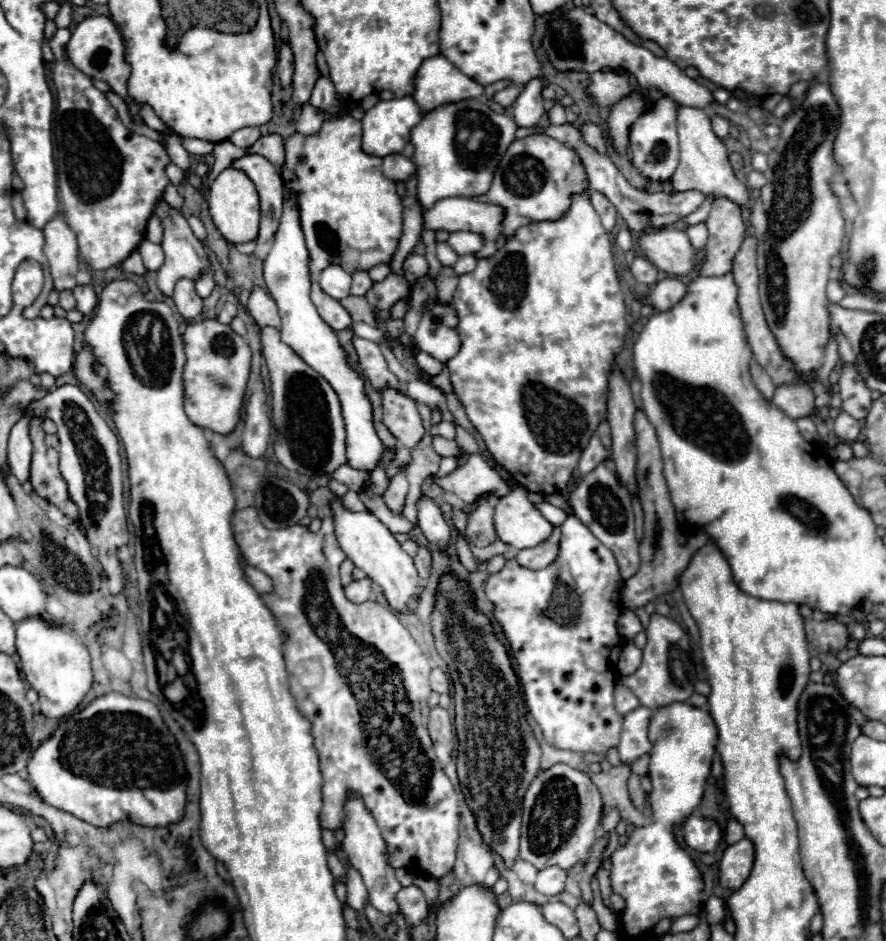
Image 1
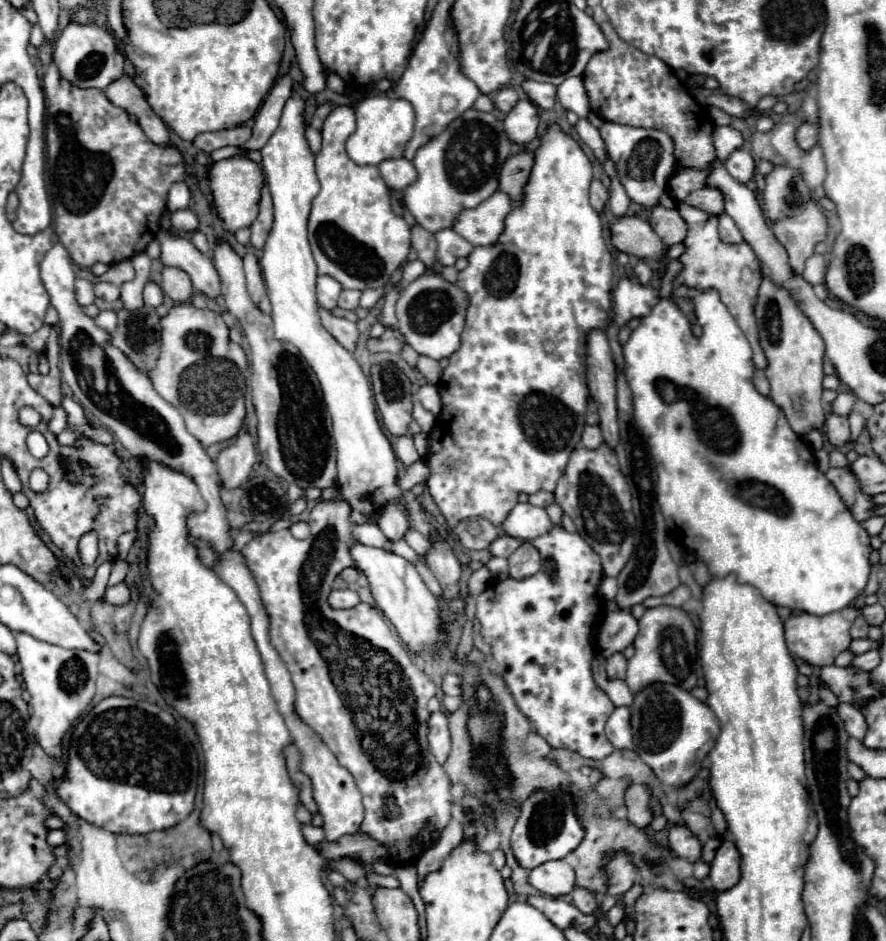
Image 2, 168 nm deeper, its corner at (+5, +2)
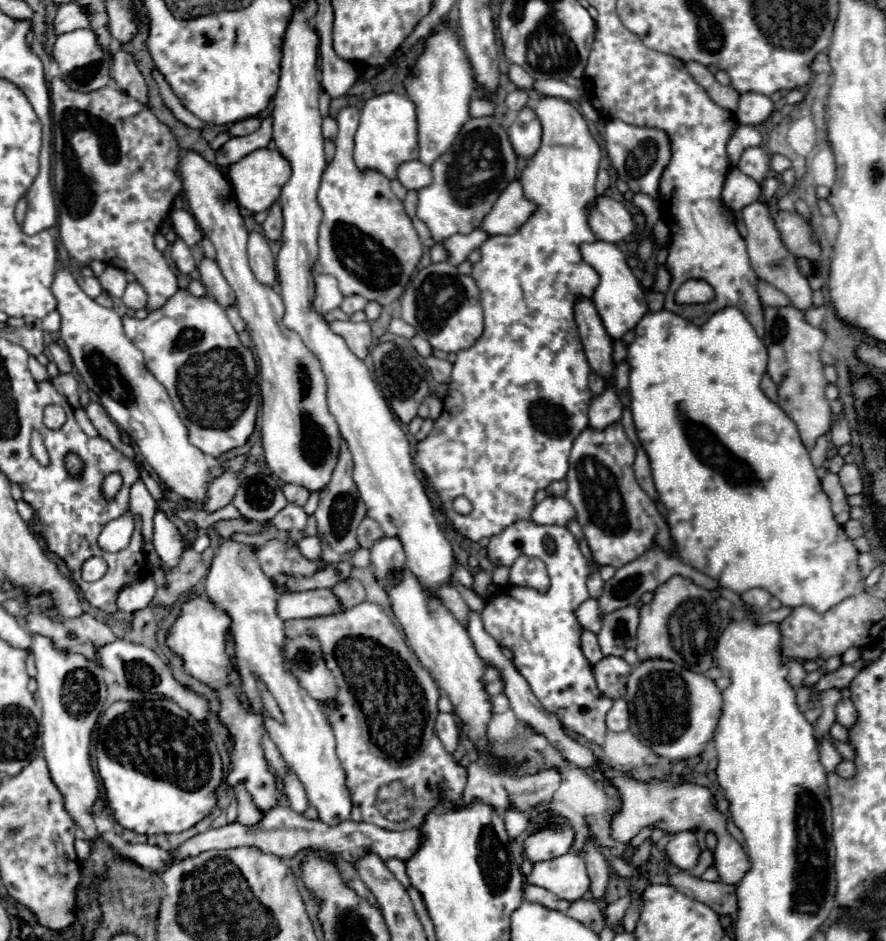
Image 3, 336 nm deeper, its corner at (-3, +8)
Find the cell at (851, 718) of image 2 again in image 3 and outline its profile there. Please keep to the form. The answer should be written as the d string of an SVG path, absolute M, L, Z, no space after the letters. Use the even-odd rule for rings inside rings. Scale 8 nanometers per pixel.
M846 696L836 704L836 722L846 728L854 726L854 722L856 722L856 708L854 708L852 700Z

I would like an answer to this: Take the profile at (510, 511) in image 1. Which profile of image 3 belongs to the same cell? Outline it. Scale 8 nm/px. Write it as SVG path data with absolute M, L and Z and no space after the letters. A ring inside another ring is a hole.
M554 496L542 500L532 512L532 520L536 524L566 526L574 518L576 518L576 510L572 508L572 504L566 498L554 498Z

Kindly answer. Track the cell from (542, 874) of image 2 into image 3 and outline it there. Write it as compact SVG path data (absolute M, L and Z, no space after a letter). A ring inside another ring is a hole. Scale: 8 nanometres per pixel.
M568 852L546 862L536 862L532 874L526 880L530 884L550 890L552 894L568 902L582 898L590 890L586 864L574 852Z

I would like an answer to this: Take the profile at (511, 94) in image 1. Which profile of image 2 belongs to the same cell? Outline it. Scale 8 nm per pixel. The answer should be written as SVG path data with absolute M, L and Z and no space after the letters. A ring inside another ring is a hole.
M502 88L502 90L498 90L498 94L496 94L496 98L494 98L494 106L496 106L500 112L508 114L508 110L512 110L512 106L518 102L518 98L520 98L520 94L518 94L516 90L512 90L512 88Z

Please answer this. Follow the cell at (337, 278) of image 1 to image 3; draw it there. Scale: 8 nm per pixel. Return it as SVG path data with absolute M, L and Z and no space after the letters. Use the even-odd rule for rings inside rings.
M324 274L316 276L314 290L316 290L316 296L312 300L312 306L318 314L326 314L326 312L338 308L344 298L340 294L340 290L336 288L336 280L332 280L332 276L324 276Z

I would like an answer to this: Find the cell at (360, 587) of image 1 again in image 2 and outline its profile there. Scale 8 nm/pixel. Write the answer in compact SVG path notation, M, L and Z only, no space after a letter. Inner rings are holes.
M346 588L346 590L334 590L330 596L328 596L328 602L330 606L336 606L336 608L352 608L360 602L360 596L356 592L356 588Z

